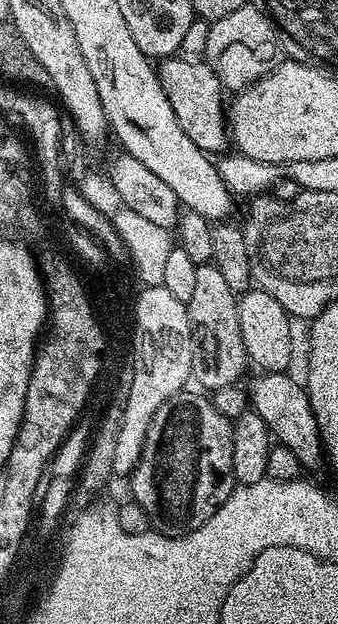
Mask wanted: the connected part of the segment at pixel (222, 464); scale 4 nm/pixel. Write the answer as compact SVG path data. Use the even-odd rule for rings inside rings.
M189 391L159 406L151 418L143 454L127 480L133 491L131 499L143 506L150 525L164 536L186 536L191 530L199 530L227 502L235 487L231 466L233 421L215 410L208 395L196 396Z

